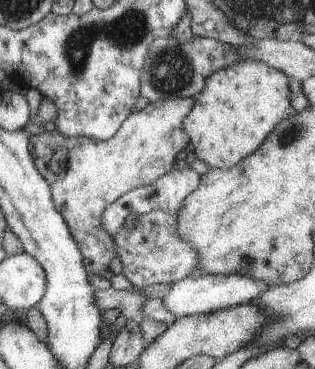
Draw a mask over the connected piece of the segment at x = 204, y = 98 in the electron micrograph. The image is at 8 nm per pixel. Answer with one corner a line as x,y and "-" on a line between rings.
244,60
221,68
205,80
203,90
194,97
195,103
184,122
184,131
187,131
195,159
204,162
209,168
228,169
247,155
254,154
275,125
294,112
290,107
290,97
290,78
264,62

